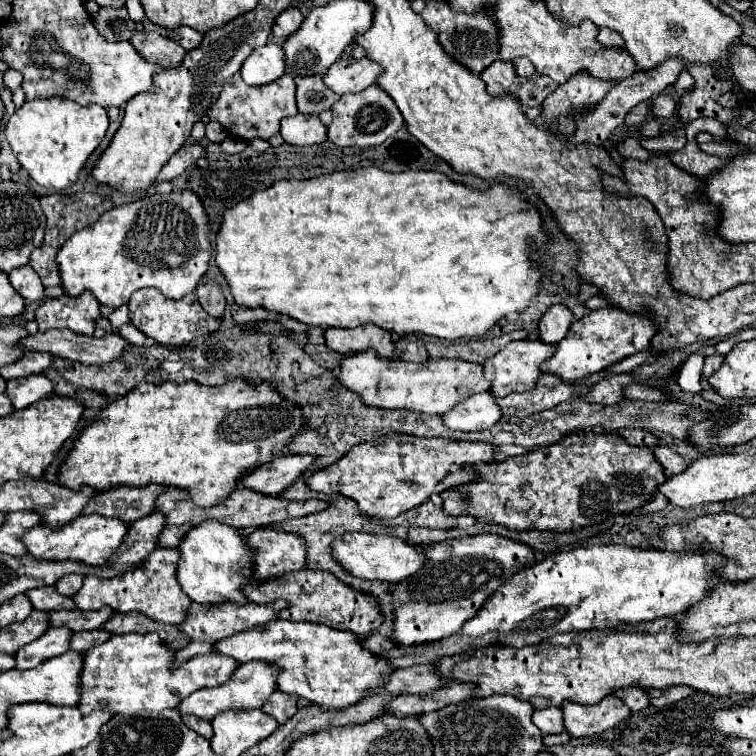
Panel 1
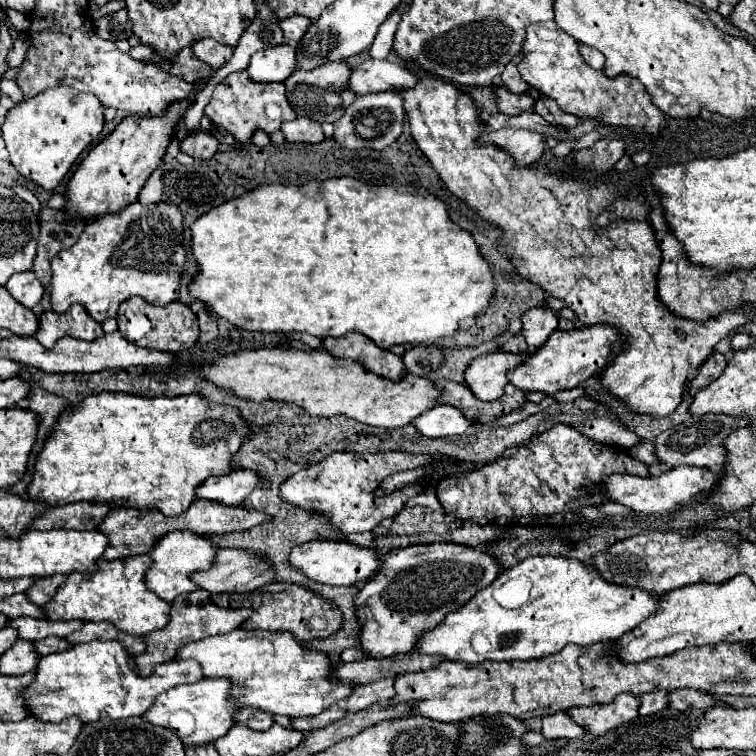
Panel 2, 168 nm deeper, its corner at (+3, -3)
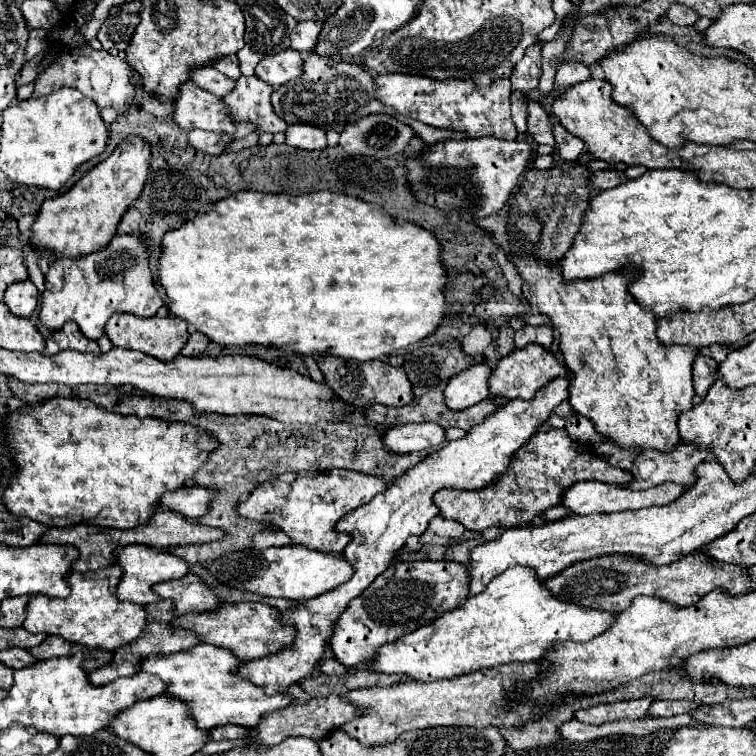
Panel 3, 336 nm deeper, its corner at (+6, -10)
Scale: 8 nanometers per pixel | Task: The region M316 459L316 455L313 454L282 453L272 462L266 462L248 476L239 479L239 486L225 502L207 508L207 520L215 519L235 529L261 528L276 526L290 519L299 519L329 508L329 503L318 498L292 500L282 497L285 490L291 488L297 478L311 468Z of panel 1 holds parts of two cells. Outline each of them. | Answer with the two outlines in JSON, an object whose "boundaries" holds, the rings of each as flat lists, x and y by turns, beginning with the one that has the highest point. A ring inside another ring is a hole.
{"boundaries":[[[284,452,272,462,266,462,248,476,239,479,238,485,262,494,280,496,311,468,316,459,313,454]],[[238,486,234,492,225,499,225,502,207,508,207,520,215,519,224,525,238,528,261,528,276,526,290,519,299,519,302,516,314,514,329,508,329,503,318,498,306,500,292,500,280,496,270,496]]]}

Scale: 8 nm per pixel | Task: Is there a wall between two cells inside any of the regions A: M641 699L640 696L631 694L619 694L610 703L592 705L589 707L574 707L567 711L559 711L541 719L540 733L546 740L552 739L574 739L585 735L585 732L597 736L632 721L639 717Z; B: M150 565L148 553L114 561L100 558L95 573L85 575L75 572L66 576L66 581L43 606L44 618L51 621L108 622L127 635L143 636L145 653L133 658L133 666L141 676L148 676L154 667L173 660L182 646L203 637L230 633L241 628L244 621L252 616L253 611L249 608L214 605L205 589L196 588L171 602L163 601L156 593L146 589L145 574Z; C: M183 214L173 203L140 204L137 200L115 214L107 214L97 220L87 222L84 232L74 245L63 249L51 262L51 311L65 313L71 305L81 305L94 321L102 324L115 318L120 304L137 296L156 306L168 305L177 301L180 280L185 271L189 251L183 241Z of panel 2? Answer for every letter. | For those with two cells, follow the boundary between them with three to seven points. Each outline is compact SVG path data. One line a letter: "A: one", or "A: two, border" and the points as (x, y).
A: two, border (567, 711), (566, 713), (585, 731)
B: two, border (170, 602), (167, 623), (161, 628), (143, 636)
C: one

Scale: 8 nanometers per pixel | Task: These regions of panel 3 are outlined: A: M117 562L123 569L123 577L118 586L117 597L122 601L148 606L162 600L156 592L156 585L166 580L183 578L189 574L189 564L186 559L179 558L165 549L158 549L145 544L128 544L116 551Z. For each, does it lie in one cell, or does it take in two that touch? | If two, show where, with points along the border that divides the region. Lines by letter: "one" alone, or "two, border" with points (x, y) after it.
A: one

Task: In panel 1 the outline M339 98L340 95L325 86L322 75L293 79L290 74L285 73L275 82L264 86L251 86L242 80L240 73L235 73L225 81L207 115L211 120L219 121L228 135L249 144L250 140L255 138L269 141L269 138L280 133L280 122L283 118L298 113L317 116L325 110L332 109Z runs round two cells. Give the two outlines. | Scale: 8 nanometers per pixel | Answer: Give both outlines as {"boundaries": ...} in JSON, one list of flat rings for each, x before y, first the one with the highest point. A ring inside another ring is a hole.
{"boundaries":[[[235,73,223,85,218,98,215,99,207,115,211,120,220,122,228,135,241,139,249,144,255,138,264,138,269,141,280,133,280,122,288,116,298,114,296,102,296,82,290,74,283,74,275,82,264,86,251,86,242,80,240,73]],[[322,75,294,79,298,113,317,116,339,101,340,95,325,86]]]}

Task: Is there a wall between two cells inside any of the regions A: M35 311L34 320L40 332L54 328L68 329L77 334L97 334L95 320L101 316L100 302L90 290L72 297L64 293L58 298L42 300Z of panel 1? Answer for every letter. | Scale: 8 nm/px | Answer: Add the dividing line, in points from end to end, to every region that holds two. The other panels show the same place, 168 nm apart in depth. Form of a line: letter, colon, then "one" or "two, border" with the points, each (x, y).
A: one

